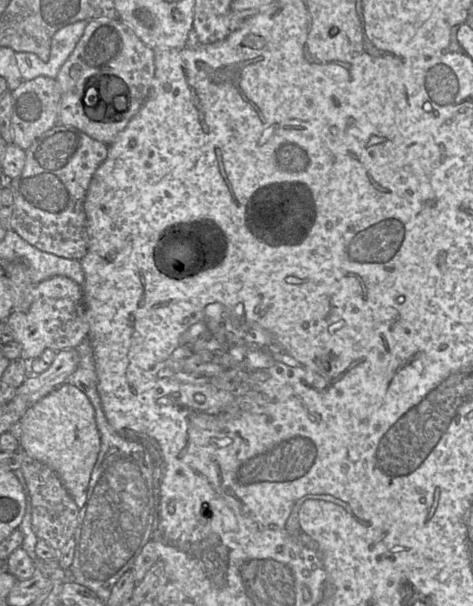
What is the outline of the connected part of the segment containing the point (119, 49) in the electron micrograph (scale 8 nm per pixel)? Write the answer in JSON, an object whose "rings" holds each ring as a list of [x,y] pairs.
{"rings":[[[118,19],[84,20],[87,25],[56,76],[60,86],[59,124],[73,126],[107,144],[115,140],[147,100],[155,77],[155,51],[144,44],[129,25]]]}

